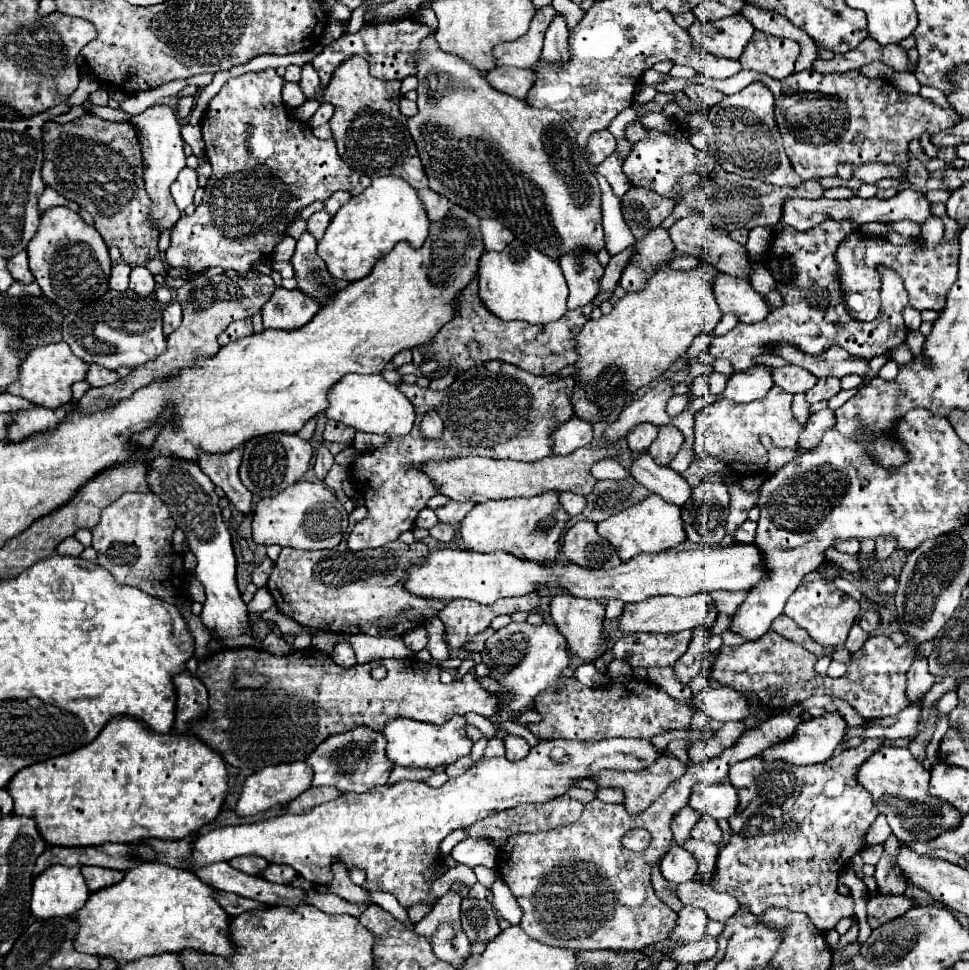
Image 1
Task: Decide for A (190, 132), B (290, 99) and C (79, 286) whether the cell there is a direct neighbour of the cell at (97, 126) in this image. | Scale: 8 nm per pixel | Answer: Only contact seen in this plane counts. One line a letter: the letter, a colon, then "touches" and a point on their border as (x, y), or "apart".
A: apart
B: apart
C: touches (101, 236)

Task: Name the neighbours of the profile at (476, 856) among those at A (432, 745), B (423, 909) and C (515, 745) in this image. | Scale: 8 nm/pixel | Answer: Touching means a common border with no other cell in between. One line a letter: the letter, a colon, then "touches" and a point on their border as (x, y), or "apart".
A: apart
B: apart
C: apart

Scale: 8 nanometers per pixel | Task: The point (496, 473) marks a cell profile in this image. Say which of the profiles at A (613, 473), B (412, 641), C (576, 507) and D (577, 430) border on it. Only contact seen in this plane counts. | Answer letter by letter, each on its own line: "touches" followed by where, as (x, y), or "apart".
A: touches (596, 464)
B: apart
C: touches (572, 492)
D: touches (571, 452)

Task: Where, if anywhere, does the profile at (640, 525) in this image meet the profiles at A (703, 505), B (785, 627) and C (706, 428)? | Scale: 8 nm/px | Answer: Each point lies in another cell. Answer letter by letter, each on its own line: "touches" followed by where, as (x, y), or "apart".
A: touches (682, 523)
B: apart
C: apart

